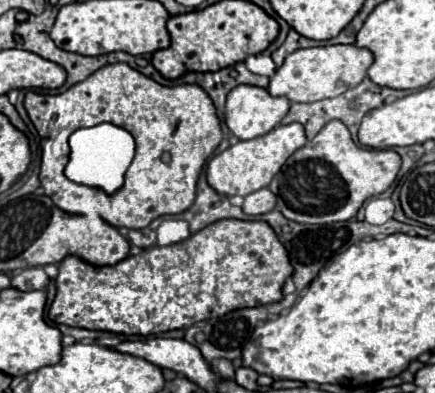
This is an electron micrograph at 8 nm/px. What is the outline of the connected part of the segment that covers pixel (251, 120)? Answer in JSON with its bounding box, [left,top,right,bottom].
[226,85,290,141]

